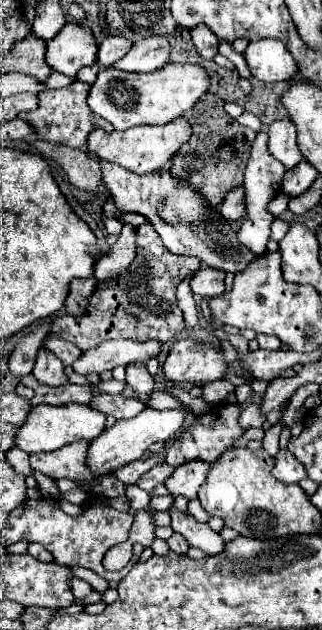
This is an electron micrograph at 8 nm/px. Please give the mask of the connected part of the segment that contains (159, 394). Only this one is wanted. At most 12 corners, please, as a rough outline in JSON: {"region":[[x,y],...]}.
{"region":[[155,391],[149,405],[153,409],[179,409],[191,407],[177,401],[165,391]]}

